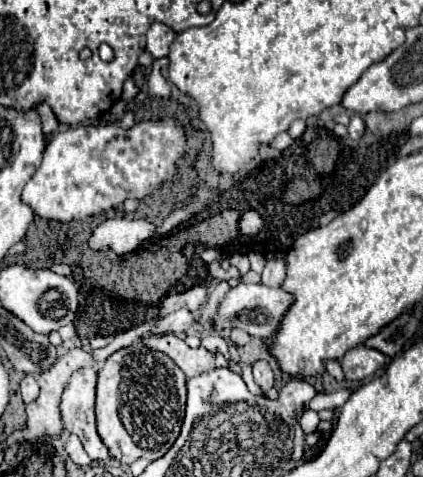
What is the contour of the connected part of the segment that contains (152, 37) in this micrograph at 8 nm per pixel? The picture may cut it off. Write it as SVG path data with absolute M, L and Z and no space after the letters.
M152 24L146 38L146 52L152 54L152 58L164 58L170 52L170 44L174 40L176 32L172 28L168 28L166 24Z

